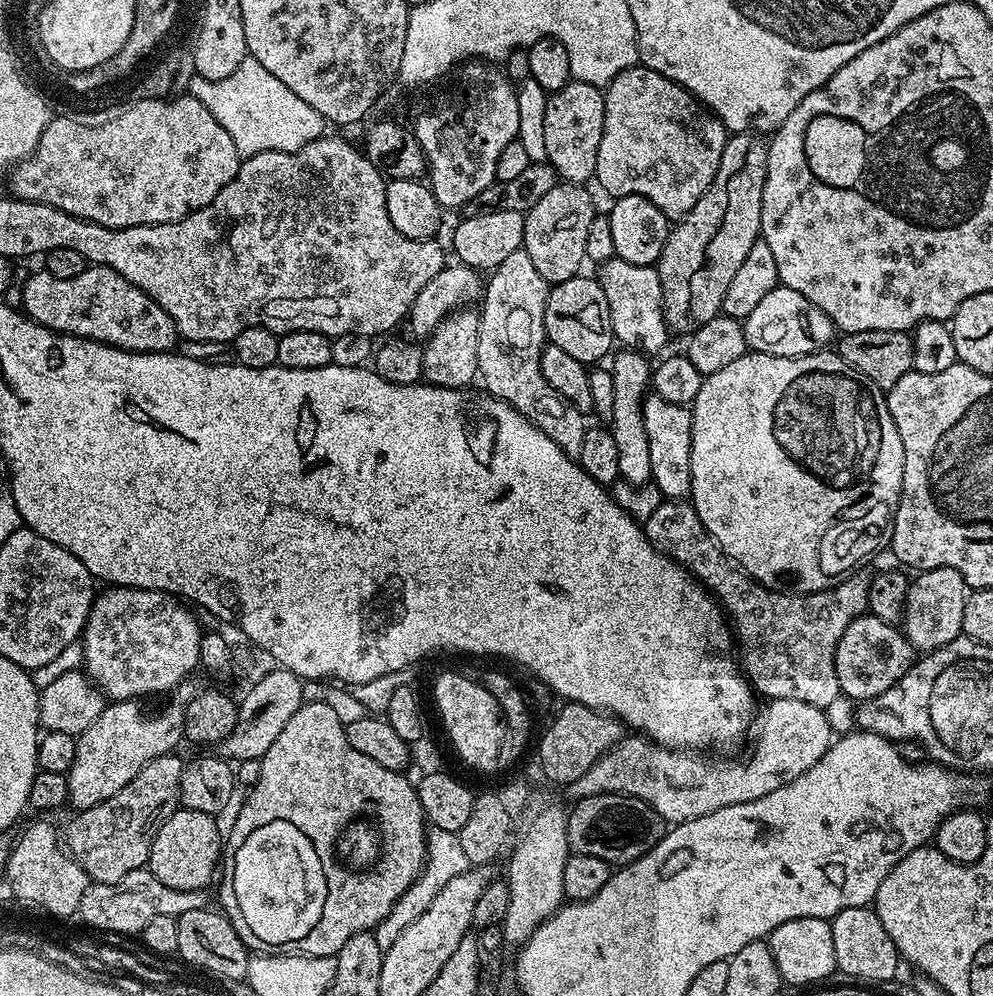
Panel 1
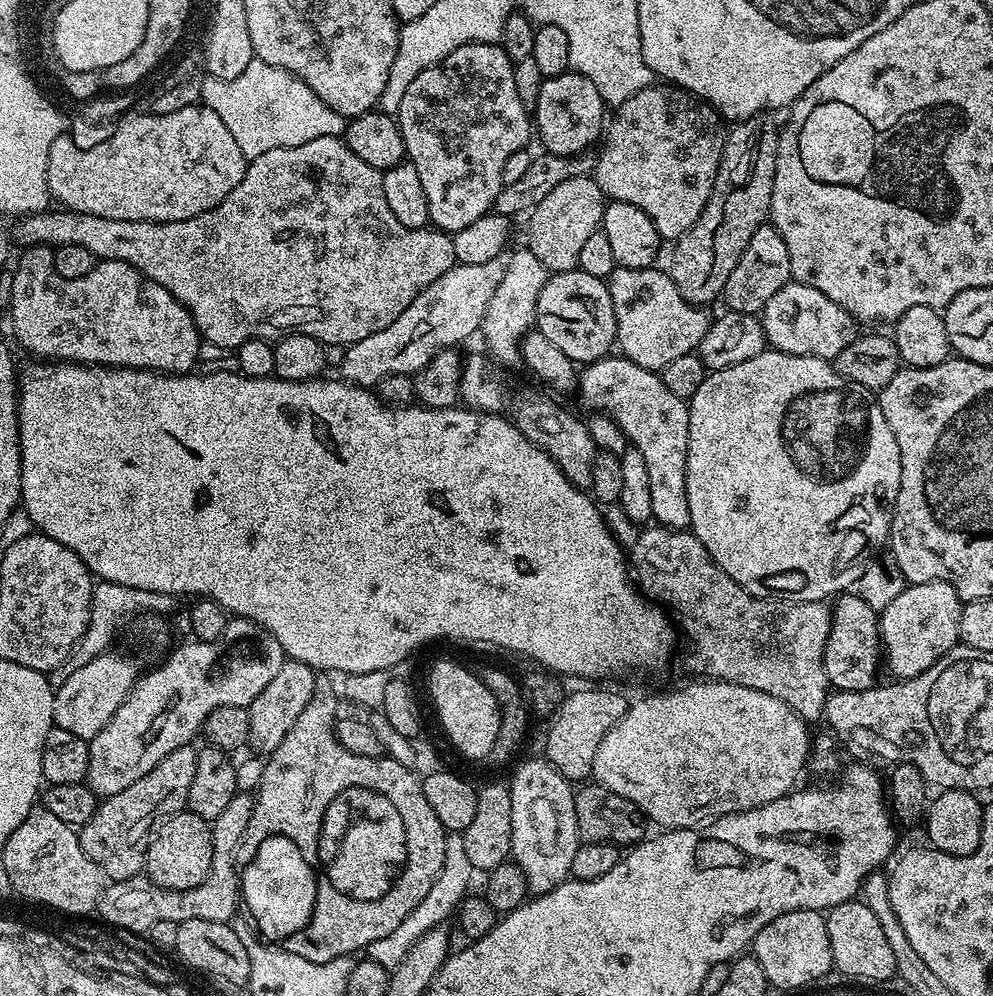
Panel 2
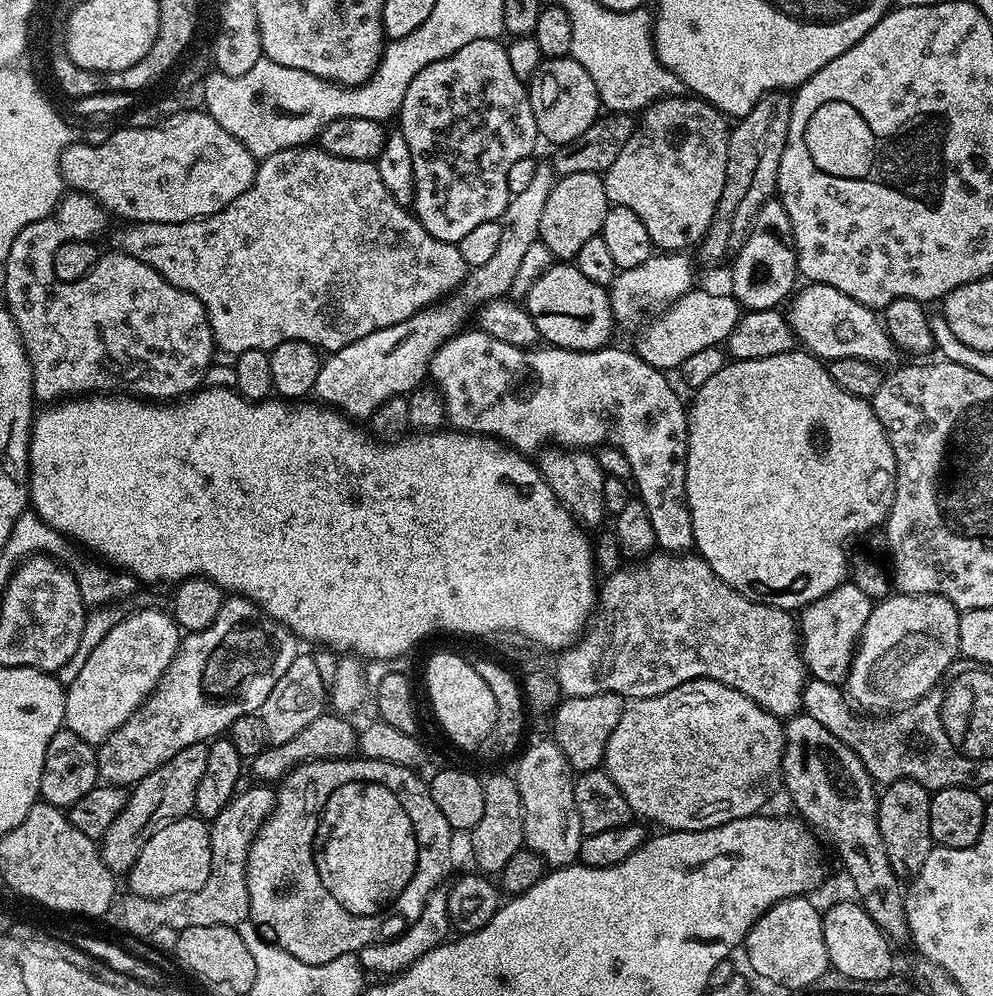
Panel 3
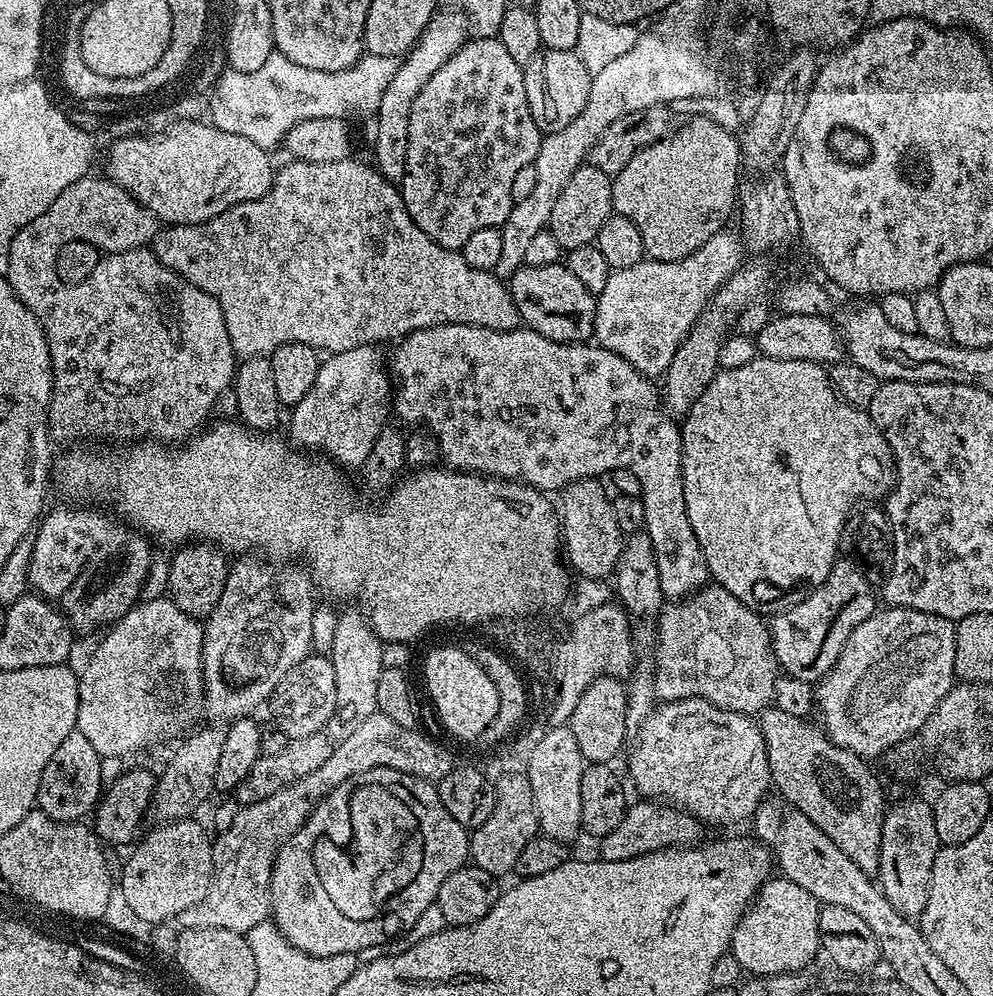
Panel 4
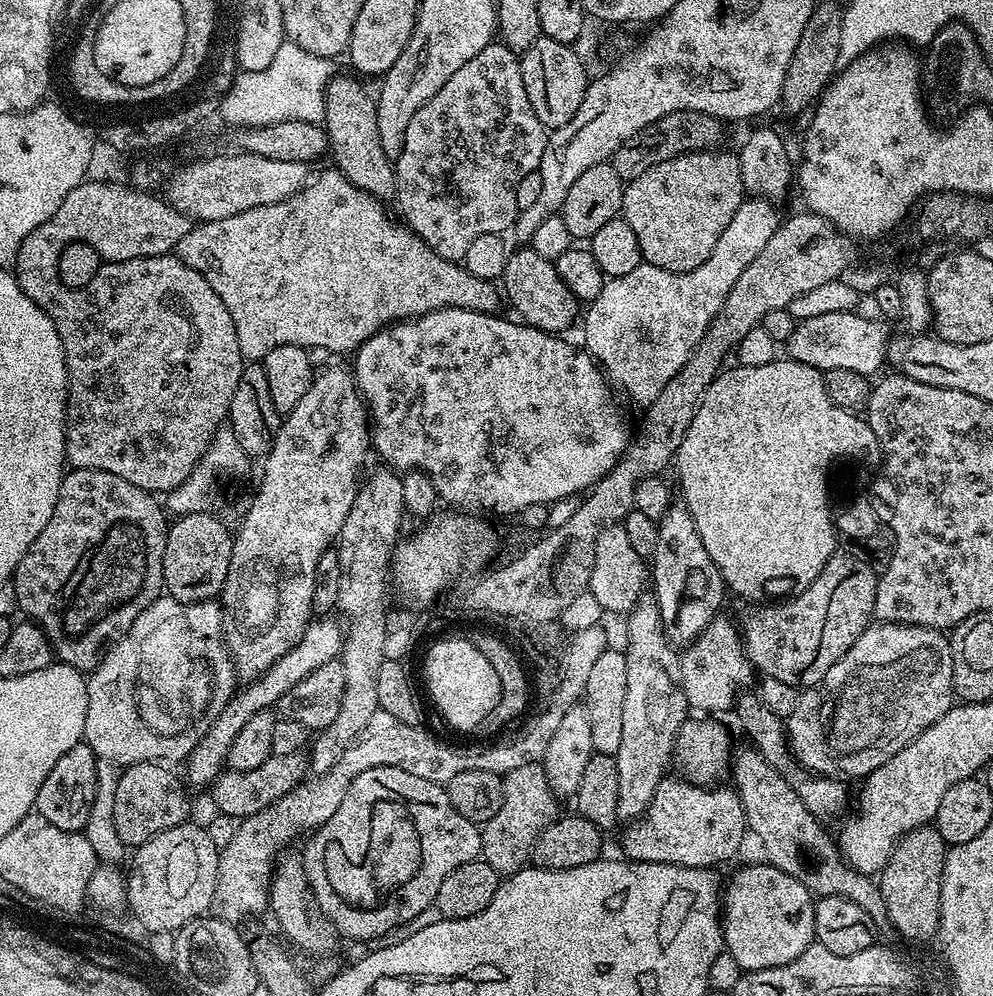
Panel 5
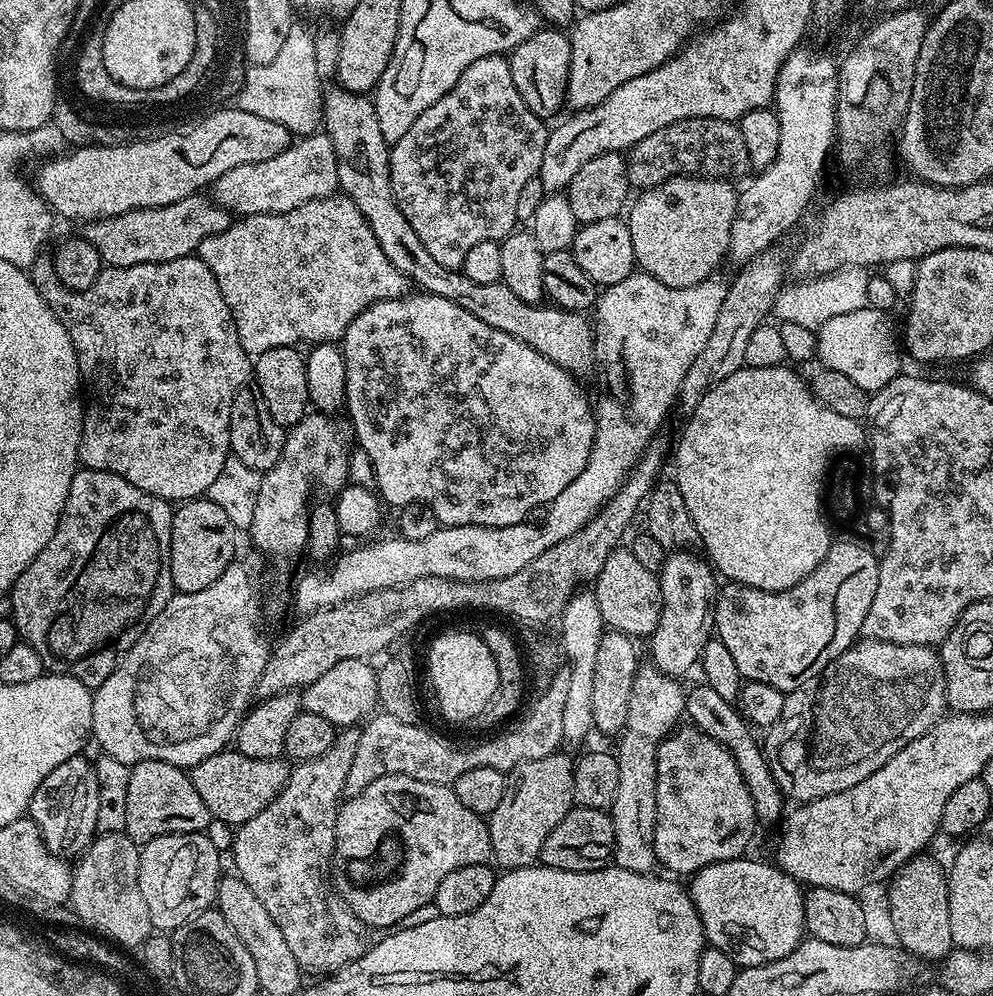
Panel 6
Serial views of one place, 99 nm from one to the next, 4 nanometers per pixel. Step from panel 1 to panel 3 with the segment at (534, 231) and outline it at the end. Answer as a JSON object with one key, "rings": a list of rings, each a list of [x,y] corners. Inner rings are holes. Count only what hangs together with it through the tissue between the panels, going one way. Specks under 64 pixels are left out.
{"rings":[[[587,172],[561,176],[553,183],[550,198],[546,198],[539,240],[557,261],[571,261],[589,238],[600,234],[600,227],[602,222],[606,222],[609,207],[603,175]]]}

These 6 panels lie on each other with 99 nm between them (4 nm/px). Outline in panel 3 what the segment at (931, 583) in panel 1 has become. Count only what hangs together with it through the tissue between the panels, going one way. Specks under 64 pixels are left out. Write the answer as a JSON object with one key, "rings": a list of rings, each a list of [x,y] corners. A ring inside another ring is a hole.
{"rings":[[[893,594],[873,603],[870,618],[856,645],[852,665],[846,681],[846,695],[853,705],[864,714],[891,714],[915,700],[922,699],[935,688],[960,656],[958,626],[960,609],[941,596],[902,596]]]}

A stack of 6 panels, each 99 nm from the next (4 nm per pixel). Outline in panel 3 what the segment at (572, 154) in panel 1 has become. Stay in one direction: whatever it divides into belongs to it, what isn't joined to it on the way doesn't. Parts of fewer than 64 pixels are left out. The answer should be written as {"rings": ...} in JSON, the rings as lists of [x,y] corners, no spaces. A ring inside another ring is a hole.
{"rings":[[[571,55],[541,59],[538,70],[534,70],[526,87],[537,133],[543,139],[545,136],[552,146],[574,142],[574,138],[586,134],[601,115],[600,92],[594,78],[590,78],[590,74],[586,74],[586,66],[573,60]]]}

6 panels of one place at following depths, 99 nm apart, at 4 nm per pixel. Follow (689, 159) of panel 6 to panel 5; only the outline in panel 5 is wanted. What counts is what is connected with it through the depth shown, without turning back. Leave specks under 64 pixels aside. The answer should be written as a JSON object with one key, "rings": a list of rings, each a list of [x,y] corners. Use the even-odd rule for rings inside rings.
{"rings":[[[682,110],[666,114],[666,118],[658,118],[650,126],[638,130],[629,140],[624,140],[622,146],[611,158],[611,166],[618,174],[618,178],[625,182],[638,178],[650,170],[650,166],[658,166],[658,162],[666,162],[684,152],[703,152],[717,147],[720,140],[721,121],[710,114],[702,114],[694,110]]]}

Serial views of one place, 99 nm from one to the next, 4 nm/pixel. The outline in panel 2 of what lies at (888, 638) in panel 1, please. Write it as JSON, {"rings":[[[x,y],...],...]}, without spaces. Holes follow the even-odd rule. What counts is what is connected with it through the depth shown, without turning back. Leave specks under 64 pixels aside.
{"rings":[[[844,594],[832,608],[832,625],[826,638],[824,665],[829,685],[841,692],[857,692],[875,688],[878,683],[876,671],[882,668],[882,645],[878,613],[870,610],[866,602],[855,594]]]}

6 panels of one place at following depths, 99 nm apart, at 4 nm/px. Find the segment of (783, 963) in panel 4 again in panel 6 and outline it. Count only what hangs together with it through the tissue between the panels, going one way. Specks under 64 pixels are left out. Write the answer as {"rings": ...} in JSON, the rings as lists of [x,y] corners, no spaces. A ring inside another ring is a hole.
{"rings":[[[741,858],[739,860],[723,860],[717,864],[706,866],[700,872],[695,873],[691,877],[690,891],[692,893],[692,901],[700,915],[702,922],[702,930],[704,931],[704,939],[709,945],[718,950],[722,950],[730,959],[740,968],[753,968],[754,966],[762,966],[774,962],[778,958],[786,958],[786,954],[790,954],[800,945],[800,941],[805,939],[806,929],[804,926],[804,892],[797,880],[788,876],[782,869],[777,868],[775,863],[768,862],[763,864],[760,860],[748,860],[749,858]]]}

